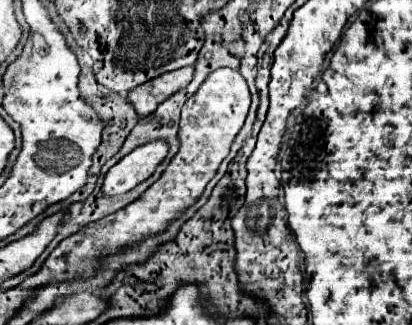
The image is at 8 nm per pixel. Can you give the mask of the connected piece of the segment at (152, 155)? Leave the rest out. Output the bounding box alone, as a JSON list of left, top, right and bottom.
[102,140,168,196]

